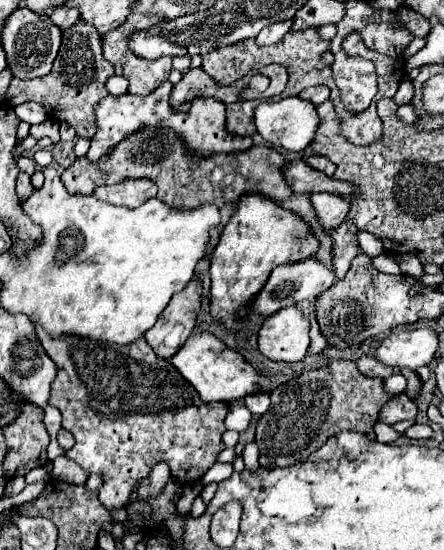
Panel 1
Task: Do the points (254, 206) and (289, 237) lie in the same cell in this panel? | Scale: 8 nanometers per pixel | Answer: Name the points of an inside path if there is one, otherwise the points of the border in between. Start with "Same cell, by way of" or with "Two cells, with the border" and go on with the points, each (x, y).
Same cell, by way of (271, 223)

